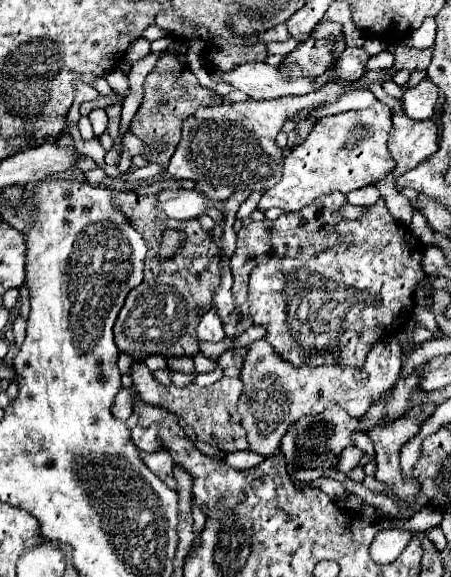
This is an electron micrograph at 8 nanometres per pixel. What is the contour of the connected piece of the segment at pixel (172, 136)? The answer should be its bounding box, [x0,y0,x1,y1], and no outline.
[130,50,220,168]

